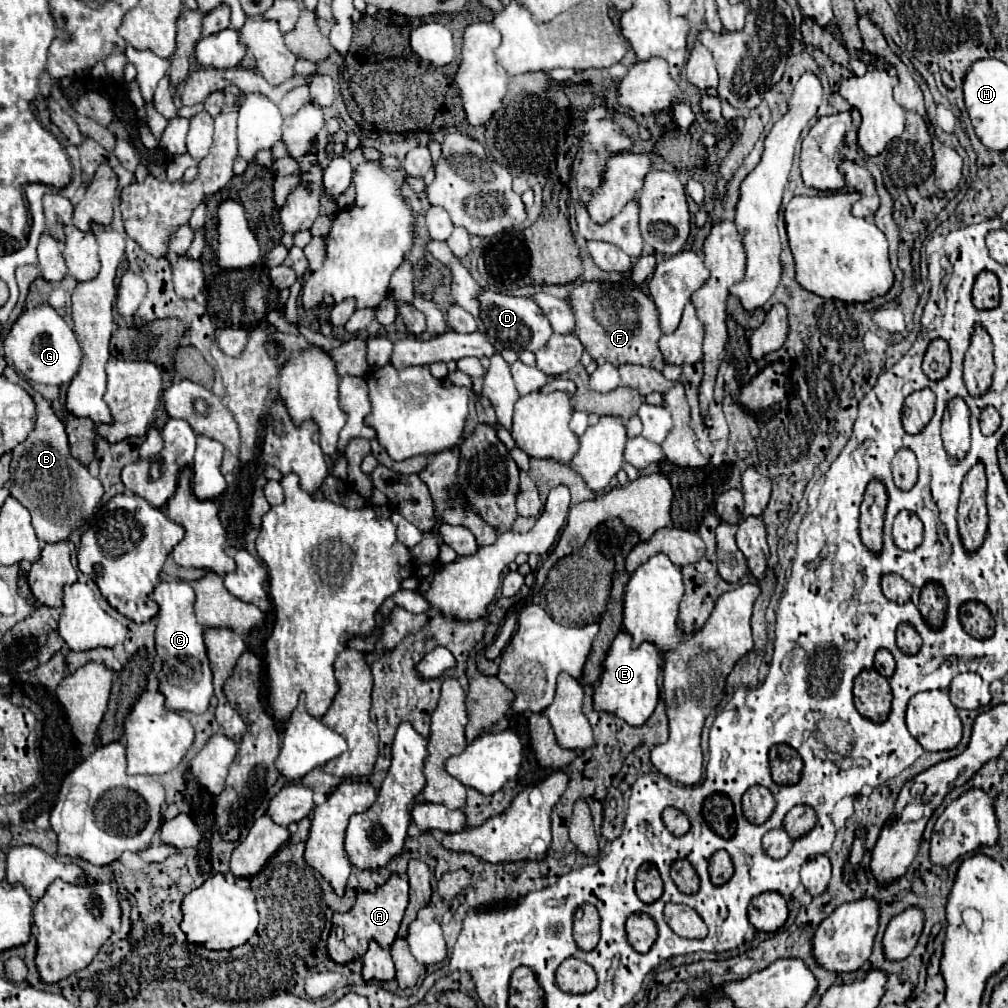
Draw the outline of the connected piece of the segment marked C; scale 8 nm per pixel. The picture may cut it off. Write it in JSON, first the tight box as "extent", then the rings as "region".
{"extent":[152,582,212,714],"region":[[[160,582],[154,592],[152,600],[158,602],[160,612],[156,616],[156,658],[152,670],[158,674],[160,692],[166,696],[168,710],[188,710],[200,714],[208,708],[212,690],[212,670],[206,656],[204,646],[204,626],[196,620],[194,614],[194,590],[188,582]]]}

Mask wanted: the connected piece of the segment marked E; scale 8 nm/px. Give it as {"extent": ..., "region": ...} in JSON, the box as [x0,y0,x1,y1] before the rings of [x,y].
{"extent":[594,632,660,726],"region":[[[620,632],[612,642],[608,656],[604,660],[604,674],[594,690],[594,708],[610,712],[630,726],[642,726],[654,712],[660,696],[660,654],[654,644],[640,644],[638,648],[632,646],[632,638],[626,632]]]}

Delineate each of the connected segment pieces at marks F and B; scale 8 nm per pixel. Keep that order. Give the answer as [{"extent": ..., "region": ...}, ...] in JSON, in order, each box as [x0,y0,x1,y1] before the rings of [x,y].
[{"extent":[570,282,682,380],"region":[[[586,282],[572,290],[570,304],[576,314],[574,334],[580,338],[584,348],[598,364],[642,364],[660,370],[668,380],[678,380],[682,368],[664,362],[662,352],[658,348],[658,340],[662,336],[658,310],[652,298],[648,298],[644,292],[636,288],[622,290],[620,284],[612,282]]]},{"extent":[2,366,102,544],"region":[[[10,366],[2,374],[10,382],[16,382],[28,390],[38,410],[34,432],[30,432],[26,442],[12,450],[12,476],[8,480],[10,494],[32,514],[32,526],[42,542],[52,544],[68,540],[70,534],[78,530],[102,502],[102,484],[98,478],[90,476],[86,466],[82,466],[76,458],[70,458],[70,444],[64,424],[56,418],[46,400],[30,386],[30,382]]]}]

